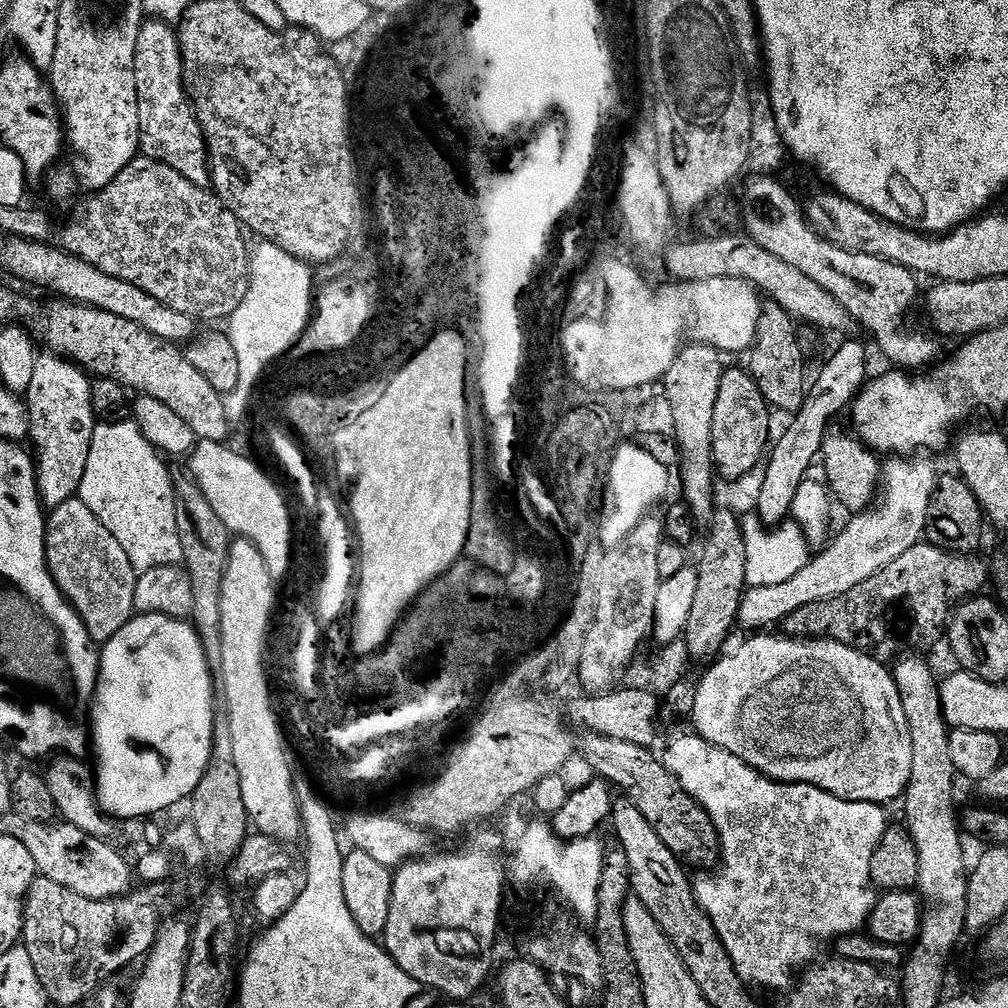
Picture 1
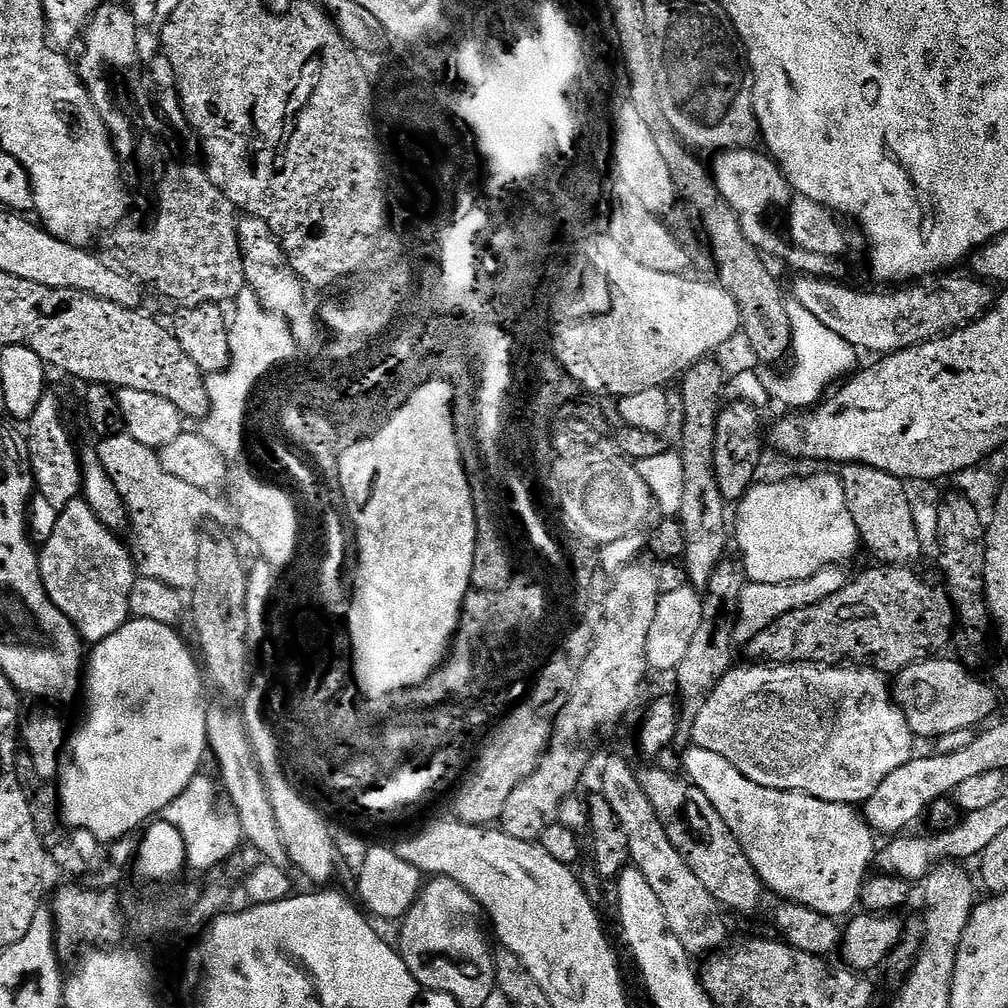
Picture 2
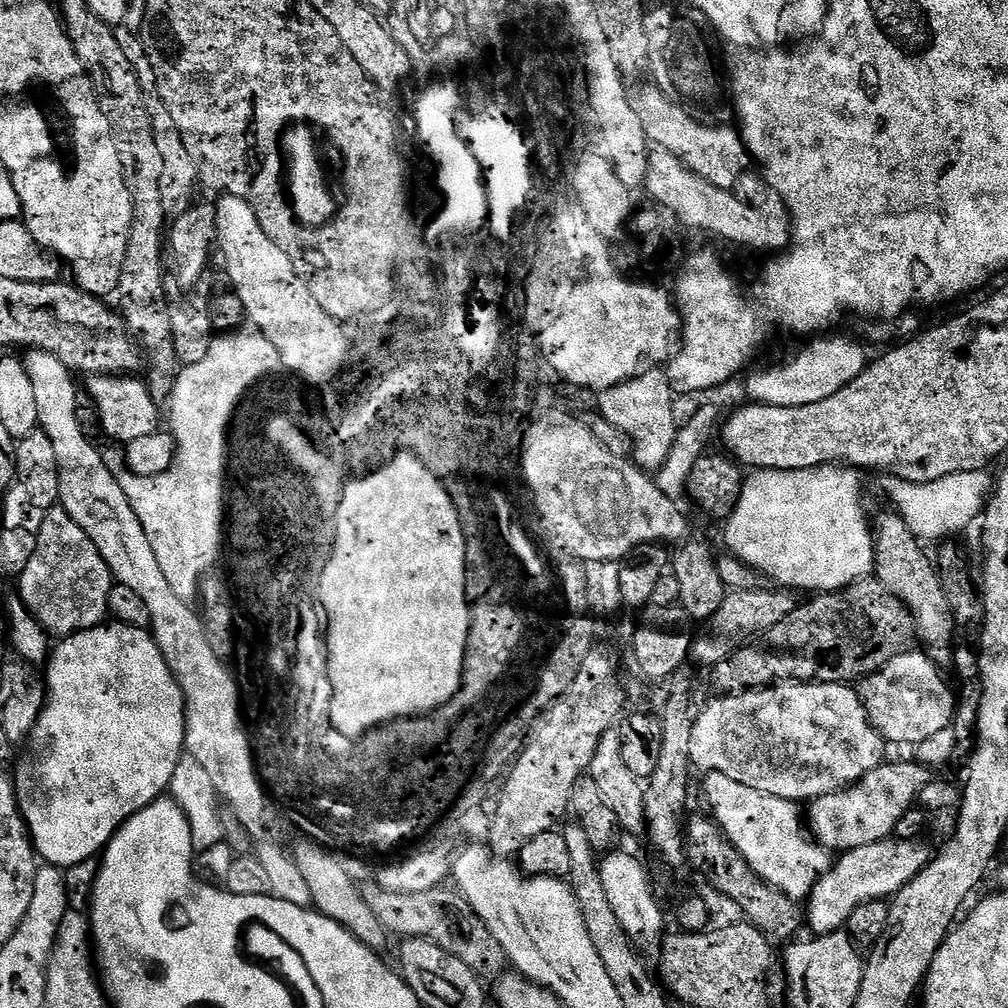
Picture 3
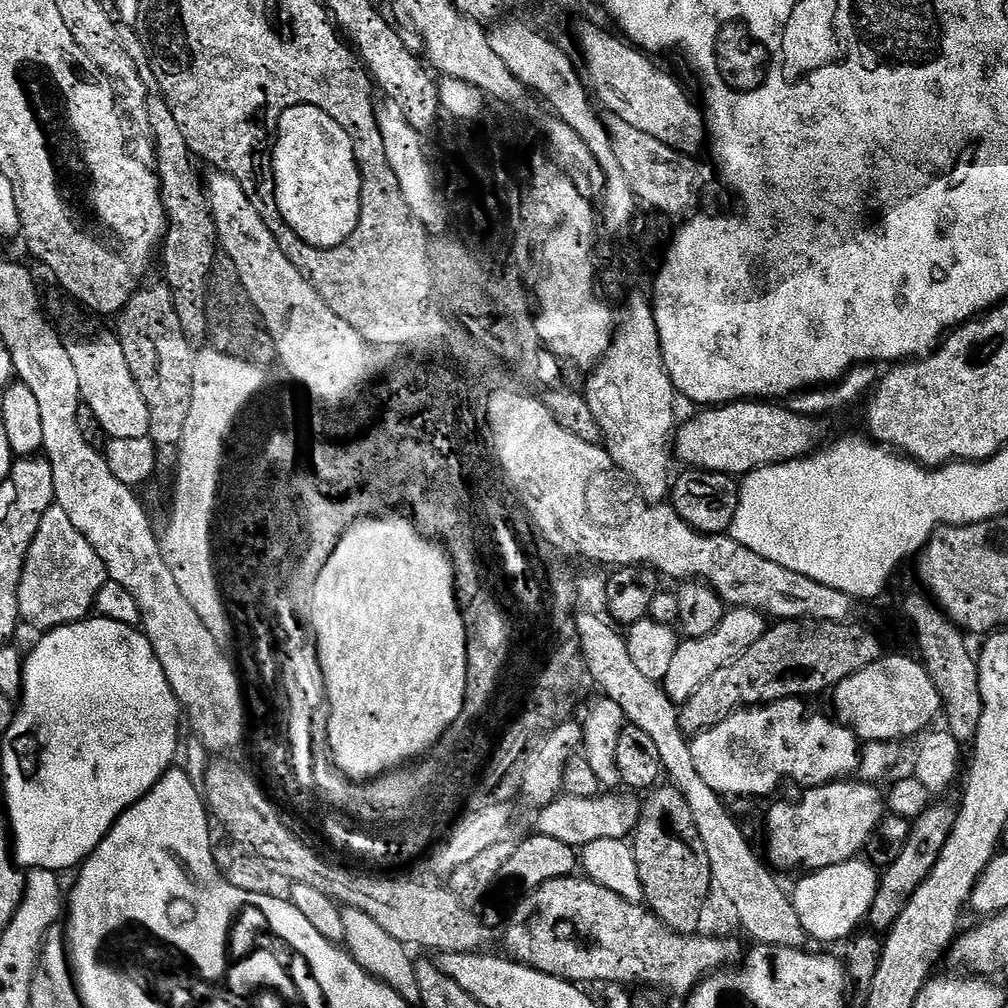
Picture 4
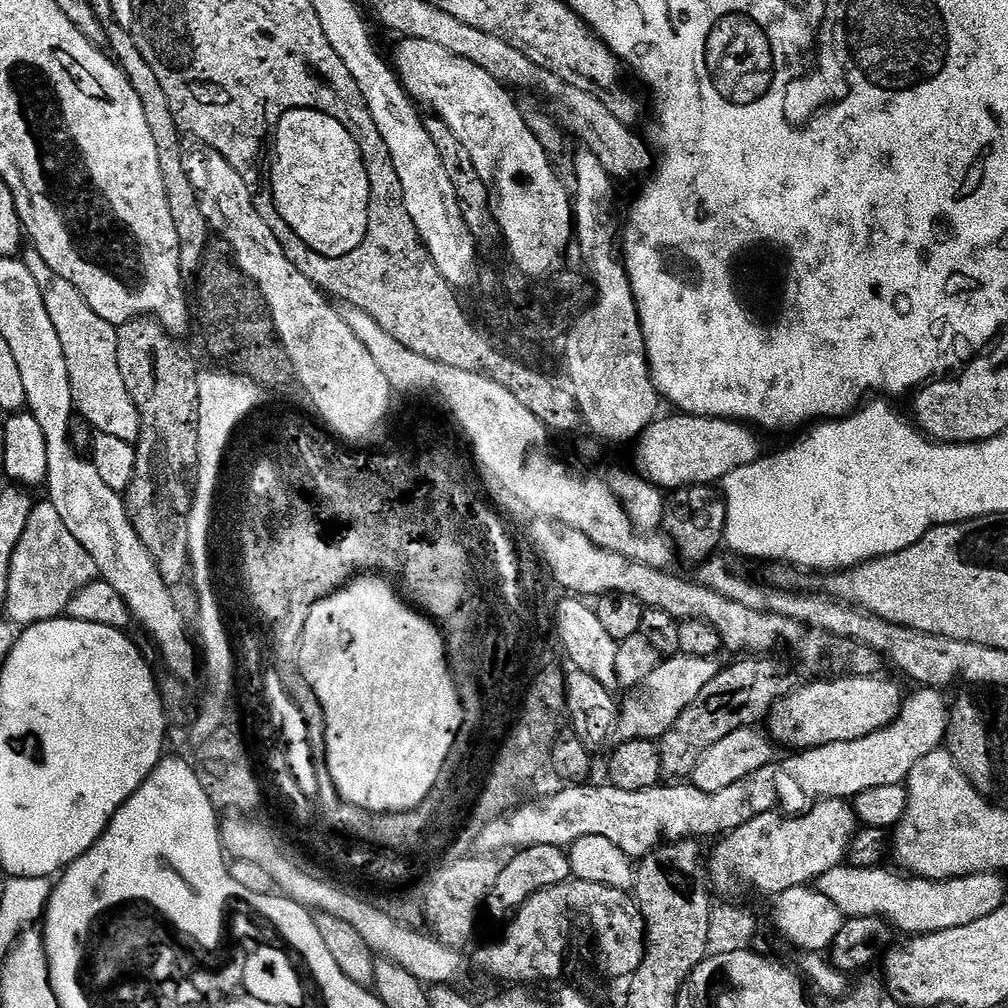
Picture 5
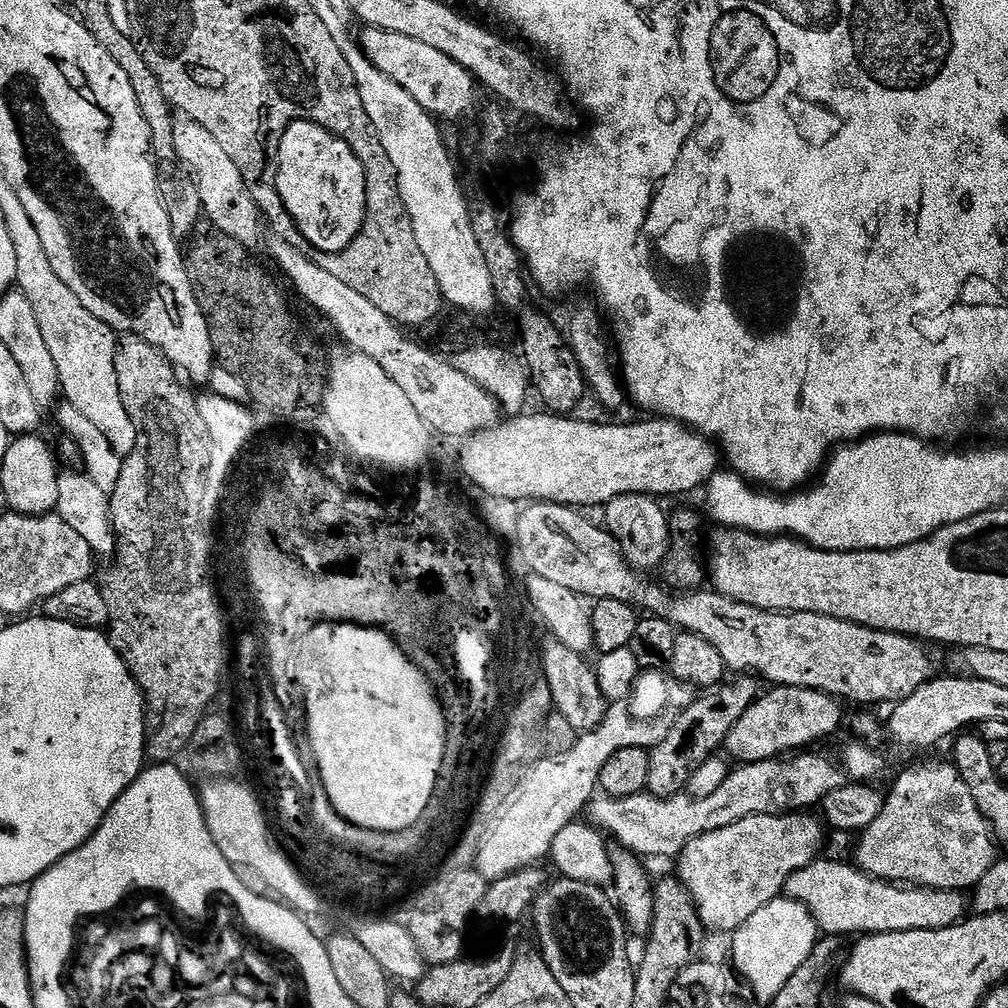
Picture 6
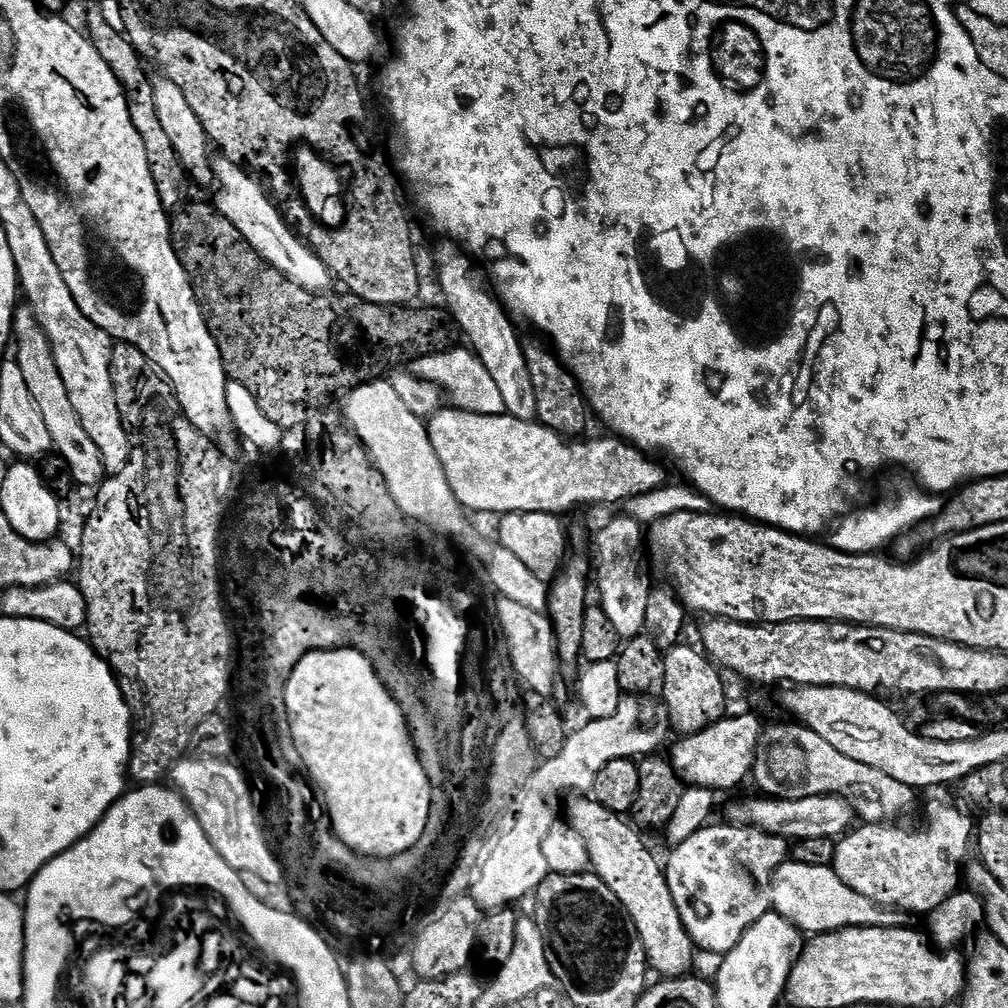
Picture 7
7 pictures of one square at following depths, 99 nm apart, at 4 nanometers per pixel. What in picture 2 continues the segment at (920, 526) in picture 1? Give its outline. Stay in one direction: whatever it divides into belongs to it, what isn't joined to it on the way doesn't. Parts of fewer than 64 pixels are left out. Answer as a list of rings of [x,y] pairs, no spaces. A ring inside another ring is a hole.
[[[833,566],[818,570],[818,574],[801,580],[745,583],[740,595],[734,600],[734,604],[736,604],[736,616],[734,612],[735,643],[747,646],[758,634],[762,634],[762,630],[766,630],[766,626],[778,622],[778,618],[782,618],[782,614],[790,614],[794,610],[814,606],[814,602],[822,602],[822,598],[828,598],[830,594],[836,594],[838,590],[842,590],[850,579],[849,573],[844,573],[844,570],[843,567]]]

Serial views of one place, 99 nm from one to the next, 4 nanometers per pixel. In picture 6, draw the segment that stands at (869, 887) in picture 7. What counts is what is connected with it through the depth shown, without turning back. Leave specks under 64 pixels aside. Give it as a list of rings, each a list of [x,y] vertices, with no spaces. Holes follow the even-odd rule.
[[[944,762],[944,764],[920,764],[917,768],[912,768],[909,772],[902,773],[901,776],[893,782],[892,789],[887,789],[882,814],[878,814],[878,818],[874,818],[872,825],[864,829],[854,848],[855,867],[859,868],[860,871],[864,872],[867,876],[878,880],[887,880],[901,886],[937,888],[943,892],[964,892],[965,890],[975,889],[976,883],[986,874],[986,870],[990,870],[990,866],[995,864],[997,859],[998,845],[992,838],[992,829],[988,827],[988,823],[982,818],[982,814],[974,802],[974,797],[970,794],[970,790],[966,790],[966,782],[962,782],[958,770],[951,762]]]

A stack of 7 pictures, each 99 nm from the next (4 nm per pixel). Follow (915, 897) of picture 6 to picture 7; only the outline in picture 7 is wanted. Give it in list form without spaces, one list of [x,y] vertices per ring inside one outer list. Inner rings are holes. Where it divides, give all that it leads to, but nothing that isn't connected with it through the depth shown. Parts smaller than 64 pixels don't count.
[[[796,860],[786,862],[774,874],[772,908],[804,934],[837,932],[843,928],[903,928],[906,924],[905,913],[862,898],[862,894],[850,890],[850,886],[838,878],[832,867],[803,865]]]

